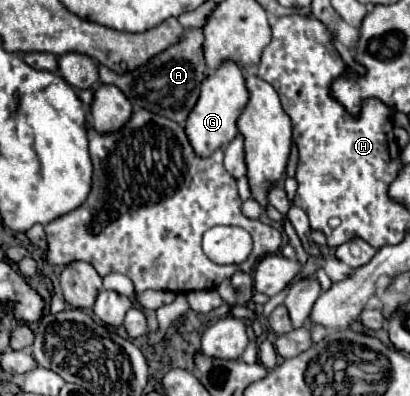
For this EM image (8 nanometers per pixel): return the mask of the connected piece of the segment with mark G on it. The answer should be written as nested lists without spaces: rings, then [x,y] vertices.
[[[225,62],[211,76],[207,76],[203,80],[199,100],[193,106],[193,110],[191,110],[191,114],[187,116],[187,122],[185,122],[185,134],[187,134],[195,154],[199,154],[201,158],[207,158],[217,148],[227,146],[227,142],[231,142],[231,138],[235,138],[237,118],[243,112],[247,100],[249,100],[249,92],[247,92],[247,86],[245,86],[243,70],[233,62]]]

